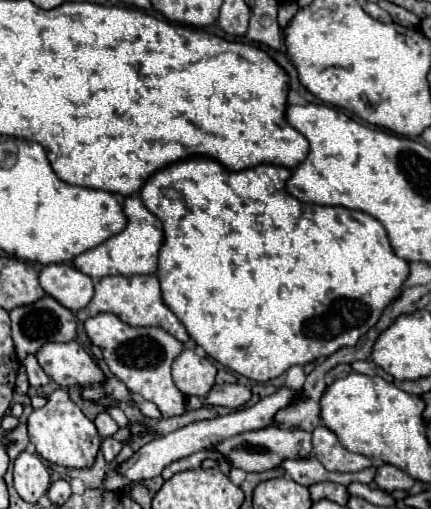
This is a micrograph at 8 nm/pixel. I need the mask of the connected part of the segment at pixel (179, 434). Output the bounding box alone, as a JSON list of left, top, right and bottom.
[118,389,296,483]

